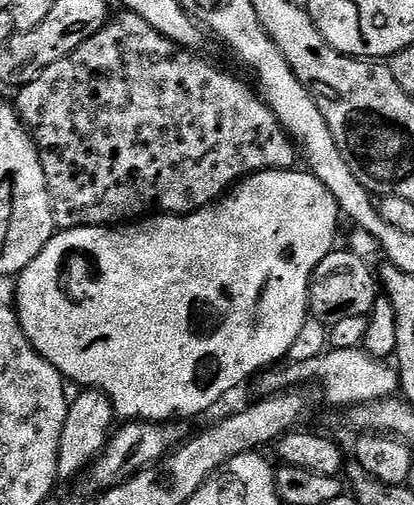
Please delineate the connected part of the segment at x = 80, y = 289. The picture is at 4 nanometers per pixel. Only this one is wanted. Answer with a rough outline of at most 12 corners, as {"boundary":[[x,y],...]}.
{"boundary":[[267,169],[61,229],[37,353],[172,423],[283,362],[339,203]]}

